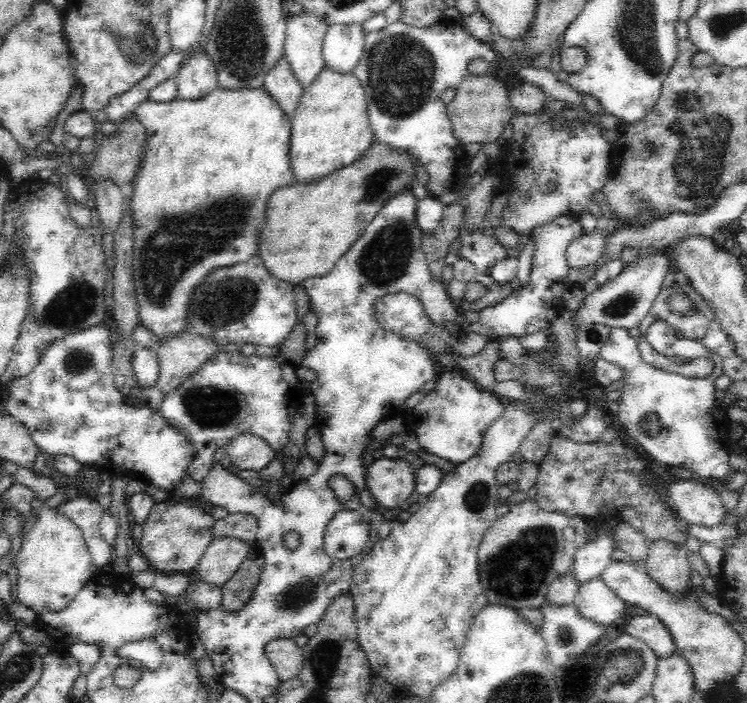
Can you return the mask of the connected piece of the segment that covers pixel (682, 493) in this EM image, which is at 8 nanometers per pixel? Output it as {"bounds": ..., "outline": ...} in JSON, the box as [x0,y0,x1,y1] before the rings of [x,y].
{"bounds":[668,480,724,528],"outline":[[[674,480],[668,484],[670,506],[690,526],[716,528],[724,520],[722,496],[698,480]]]}

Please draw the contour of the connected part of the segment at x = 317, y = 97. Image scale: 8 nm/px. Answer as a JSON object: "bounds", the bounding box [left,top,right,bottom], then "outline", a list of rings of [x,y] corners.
{"bounds":[290,66,374,182],"outline":[[[326,66],[314,82],[304,88],[298,110],[292,114],[290,144],[290,166],[296,174],[296,182],[316,182],[356,162],[356,158],[374,144],[366,90],[354,72],[338,72]]]}

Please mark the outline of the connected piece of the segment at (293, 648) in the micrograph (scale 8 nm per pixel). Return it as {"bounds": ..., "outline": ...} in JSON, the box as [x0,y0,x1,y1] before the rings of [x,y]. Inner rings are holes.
{"bounds":[266,640,304,682],"outline":[[[274,640],[266,644],[266,656],[280,682],[290,682],[304,668],[304,650],[296,644],[296,640]]]}

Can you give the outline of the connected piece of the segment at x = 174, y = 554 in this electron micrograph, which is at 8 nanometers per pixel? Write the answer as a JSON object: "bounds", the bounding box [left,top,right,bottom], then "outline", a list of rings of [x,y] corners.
{"bounds":[138,500,218,574],"outline":[[[188,500],[158,502],[150,510],[146,522],[142,522],[142,546],[138,546],[138,552],[156,574],[190,572],[202,562],[206,550],[216,540],[212,534],[216,522],[218,520],[212,514],[192,506],[192,502]]]}

